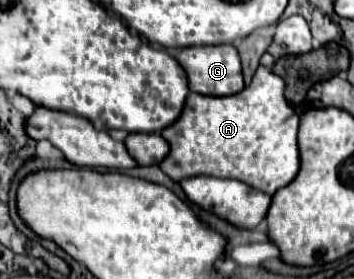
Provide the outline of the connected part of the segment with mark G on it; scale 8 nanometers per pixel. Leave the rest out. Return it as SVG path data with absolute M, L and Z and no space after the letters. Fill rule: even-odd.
M206 45L186 47L178 53L178 63L186 69L190 91L200 95L236 95L244 89L242 61L234 45Z

